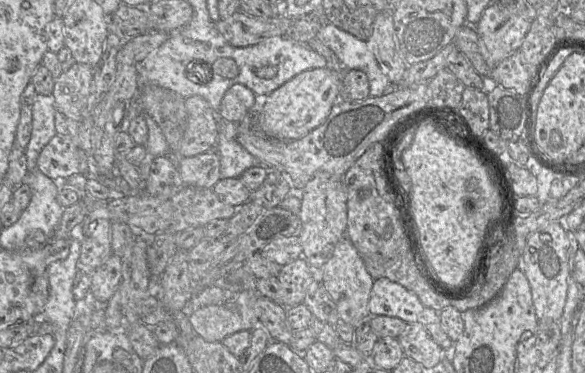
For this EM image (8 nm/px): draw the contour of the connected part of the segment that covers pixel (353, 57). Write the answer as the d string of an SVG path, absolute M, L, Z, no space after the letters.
M332 23L324 25L317 37L335 53L345 69L361 70L367 75L371 97L382 96L390 89L392 84L382 73L366 41L356 38Z

